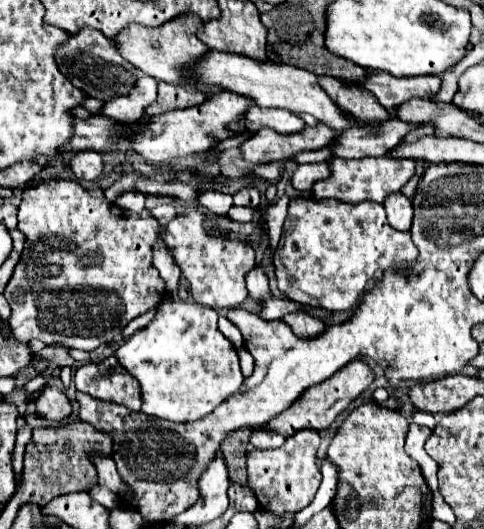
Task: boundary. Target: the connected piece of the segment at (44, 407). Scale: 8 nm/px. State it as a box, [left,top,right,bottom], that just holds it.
[35,386,73,422]

